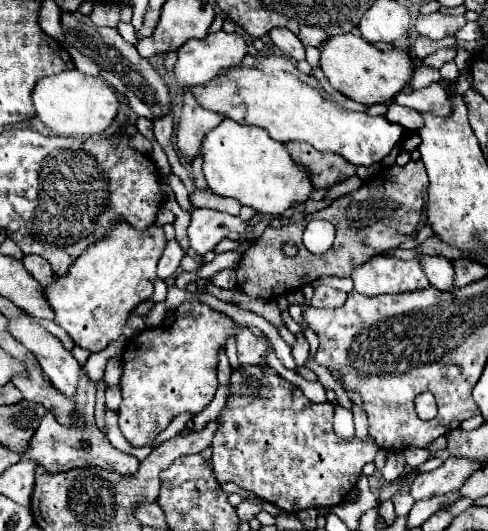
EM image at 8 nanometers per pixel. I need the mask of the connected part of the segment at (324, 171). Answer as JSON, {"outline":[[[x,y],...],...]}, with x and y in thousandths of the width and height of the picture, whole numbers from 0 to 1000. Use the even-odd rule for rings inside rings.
{"outline":[[[586,269],[590,284],[607,303],[615,303],[639,333],[648,356],[672,356],[721,330],[730,330],[730,311],[713,307],[689,288],[656,288],[627,269]]]}

